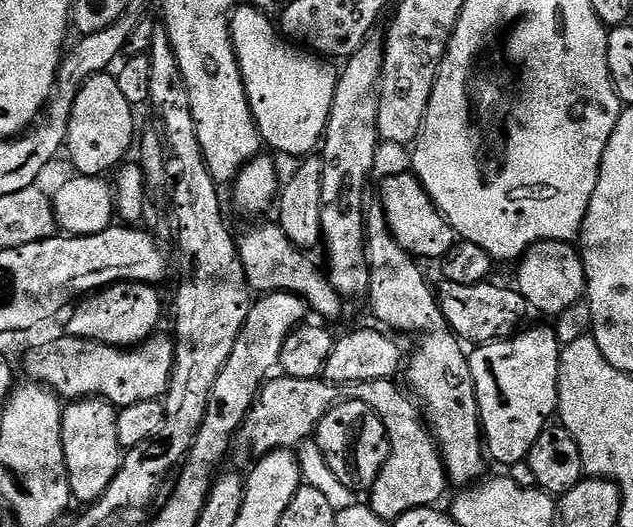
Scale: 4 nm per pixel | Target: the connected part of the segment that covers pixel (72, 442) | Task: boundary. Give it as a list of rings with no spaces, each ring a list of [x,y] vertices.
[[[101,397],[73,399],[61,410],[61,442],[63,443],[65,462],[67,463],[67,475],[71,483],[73,501],[77,503],[82,501],[82,506],[92,505],[93,502],[98,501],[105,494],[111,479],[115,479],[115,475],[121,466],[123,450],[117,434],[118,412],[118,406],[112,405],[110,401],[105,401]]]

